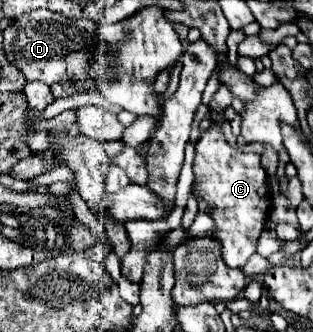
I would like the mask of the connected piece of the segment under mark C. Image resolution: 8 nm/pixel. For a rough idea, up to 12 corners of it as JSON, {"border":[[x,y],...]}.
{"border":[[224,118],[196,144],[194,188],[224,264],[256,252],[272,196],[260,154],[232,148]]}

